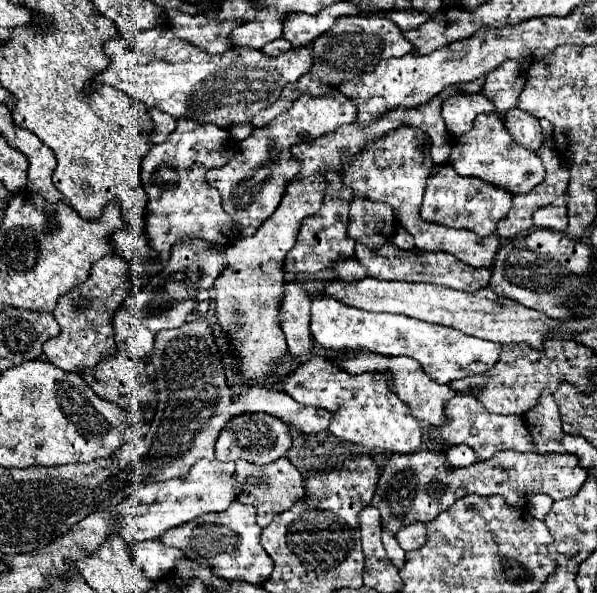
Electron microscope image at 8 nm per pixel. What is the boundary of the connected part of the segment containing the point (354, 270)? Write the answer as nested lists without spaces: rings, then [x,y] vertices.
[[[340,260],[336,266],[334,266],[334,272],[336,272],[336,278],[338,280],[344,280],[344,282],[352,282],[352,280],[360,280],[366,276],[366,270],[354,260]]]

